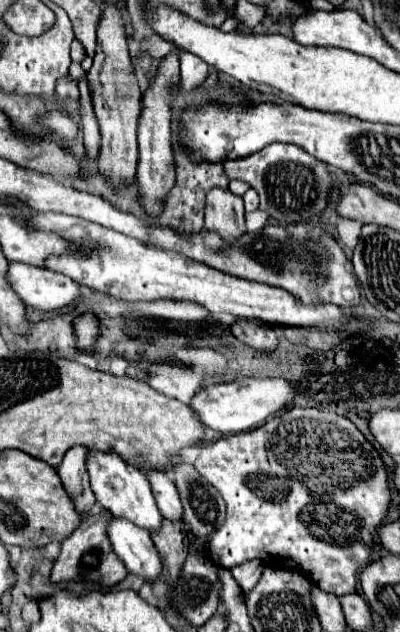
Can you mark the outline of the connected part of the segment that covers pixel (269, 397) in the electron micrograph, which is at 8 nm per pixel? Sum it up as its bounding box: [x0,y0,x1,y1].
[189,379,295,435]

